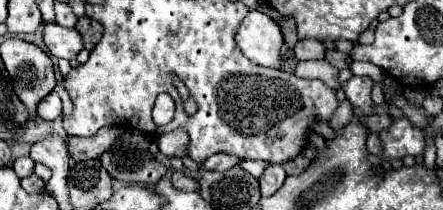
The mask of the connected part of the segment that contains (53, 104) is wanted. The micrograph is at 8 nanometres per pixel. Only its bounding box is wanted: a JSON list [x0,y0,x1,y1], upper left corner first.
[38,91,62,121]

